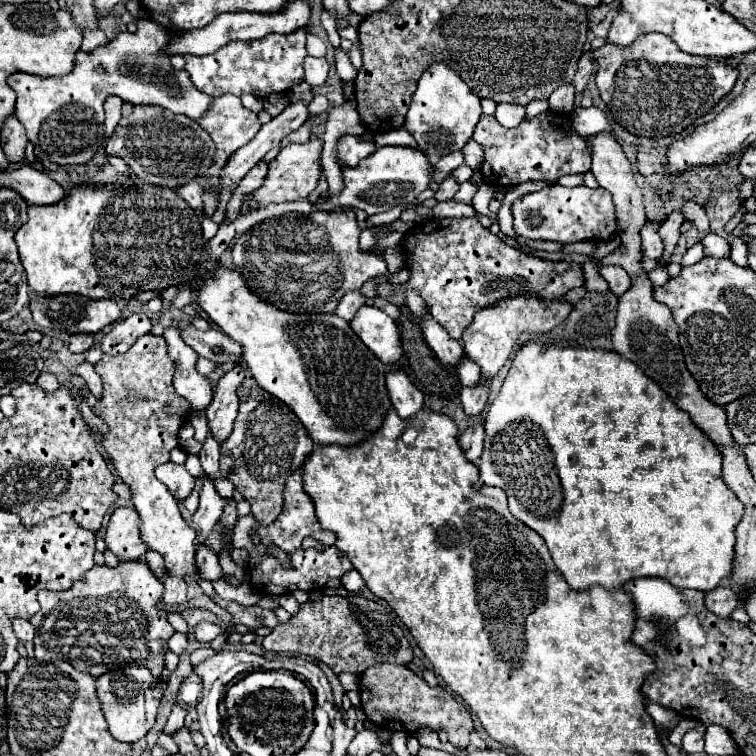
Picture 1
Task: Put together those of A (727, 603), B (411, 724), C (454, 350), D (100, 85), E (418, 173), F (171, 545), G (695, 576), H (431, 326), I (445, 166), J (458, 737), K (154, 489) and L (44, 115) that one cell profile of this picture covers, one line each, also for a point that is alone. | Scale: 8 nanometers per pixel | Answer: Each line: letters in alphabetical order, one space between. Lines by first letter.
A
B J
C H
D L
E
F K
G
I

